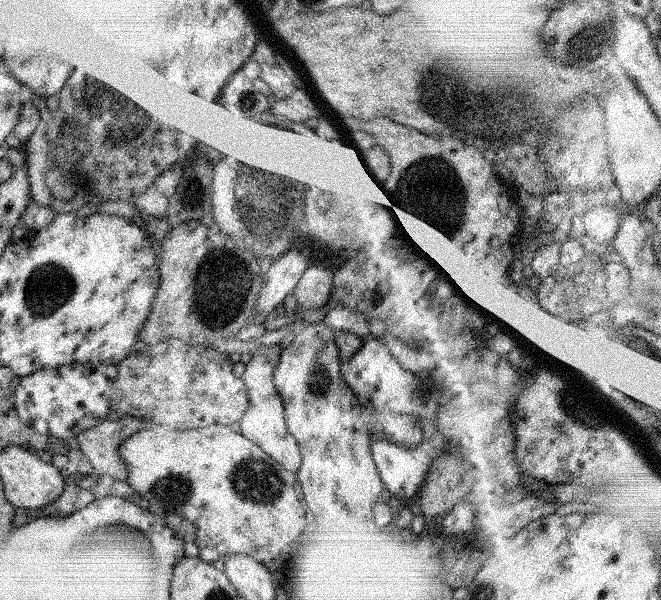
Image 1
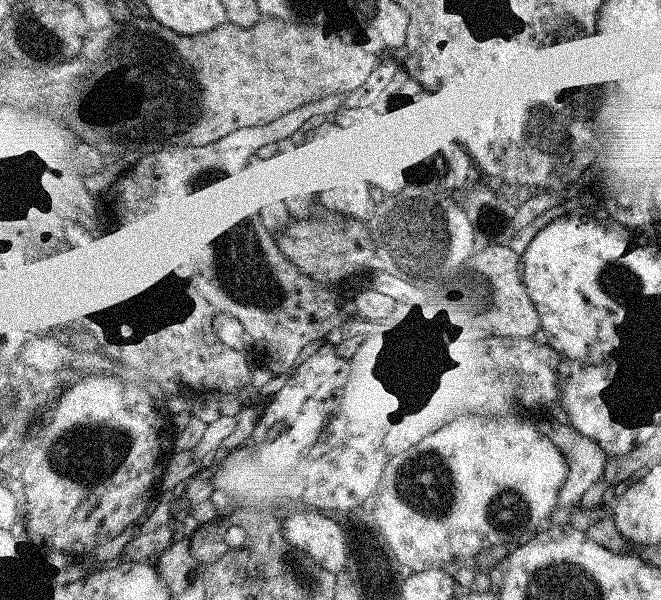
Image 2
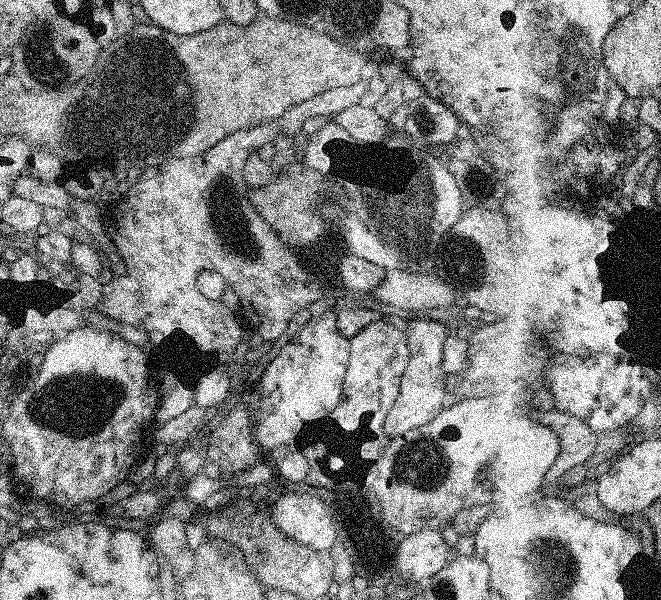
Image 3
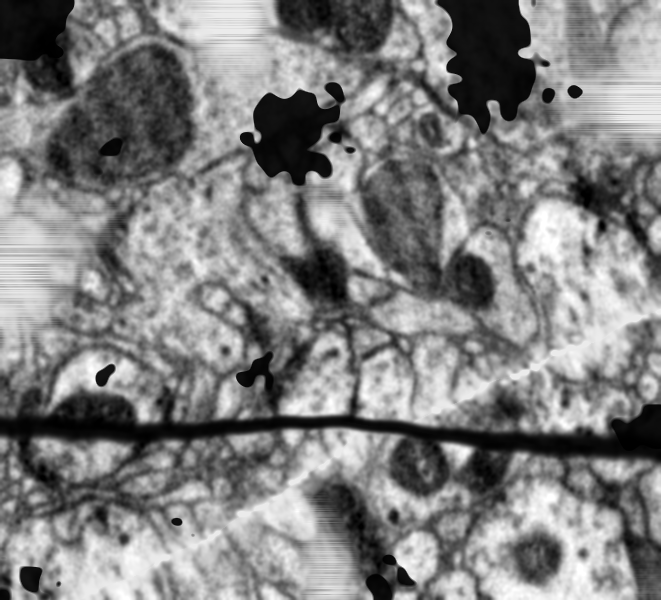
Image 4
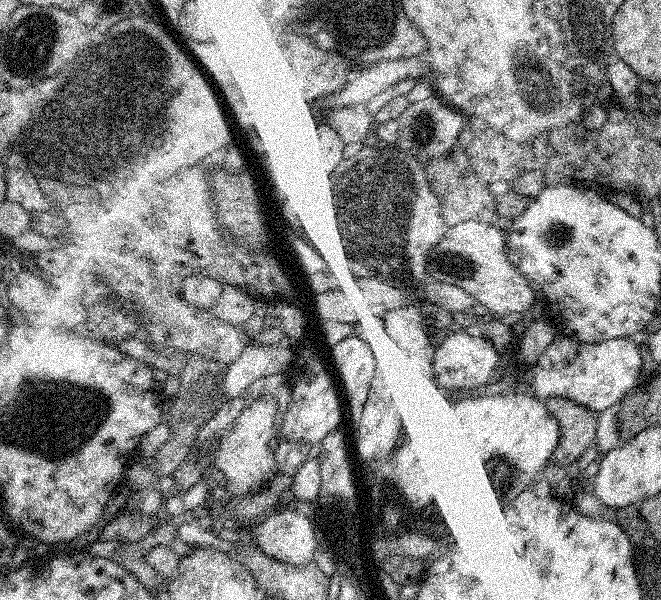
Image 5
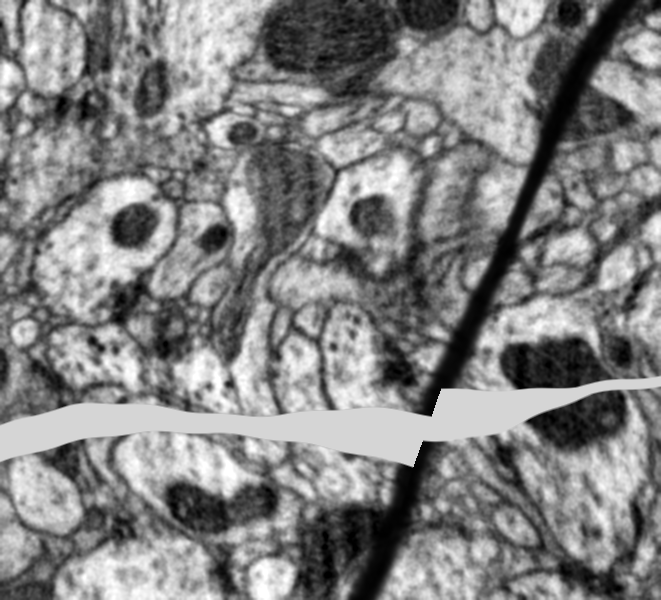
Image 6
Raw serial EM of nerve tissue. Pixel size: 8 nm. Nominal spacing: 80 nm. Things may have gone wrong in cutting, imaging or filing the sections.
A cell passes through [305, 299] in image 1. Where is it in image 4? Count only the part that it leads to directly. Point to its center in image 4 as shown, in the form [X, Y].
[361, 290]

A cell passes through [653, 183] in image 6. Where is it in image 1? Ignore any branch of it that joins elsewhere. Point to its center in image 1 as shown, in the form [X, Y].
[602, 225]

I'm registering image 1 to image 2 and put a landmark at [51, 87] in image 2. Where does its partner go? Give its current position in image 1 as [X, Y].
[582, 89]

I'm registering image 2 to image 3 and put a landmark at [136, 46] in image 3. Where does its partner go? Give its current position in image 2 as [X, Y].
[127, 29]

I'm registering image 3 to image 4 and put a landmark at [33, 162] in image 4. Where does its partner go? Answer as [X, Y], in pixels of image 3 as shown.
[23, 146]

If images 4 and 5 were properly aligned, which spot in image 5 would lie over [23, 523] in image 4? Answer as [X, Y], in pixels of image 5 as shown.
[0, 581]

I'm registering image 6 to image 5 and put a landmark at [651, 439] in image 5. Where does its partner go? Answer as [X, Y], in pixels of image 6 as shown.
[31, 462]

